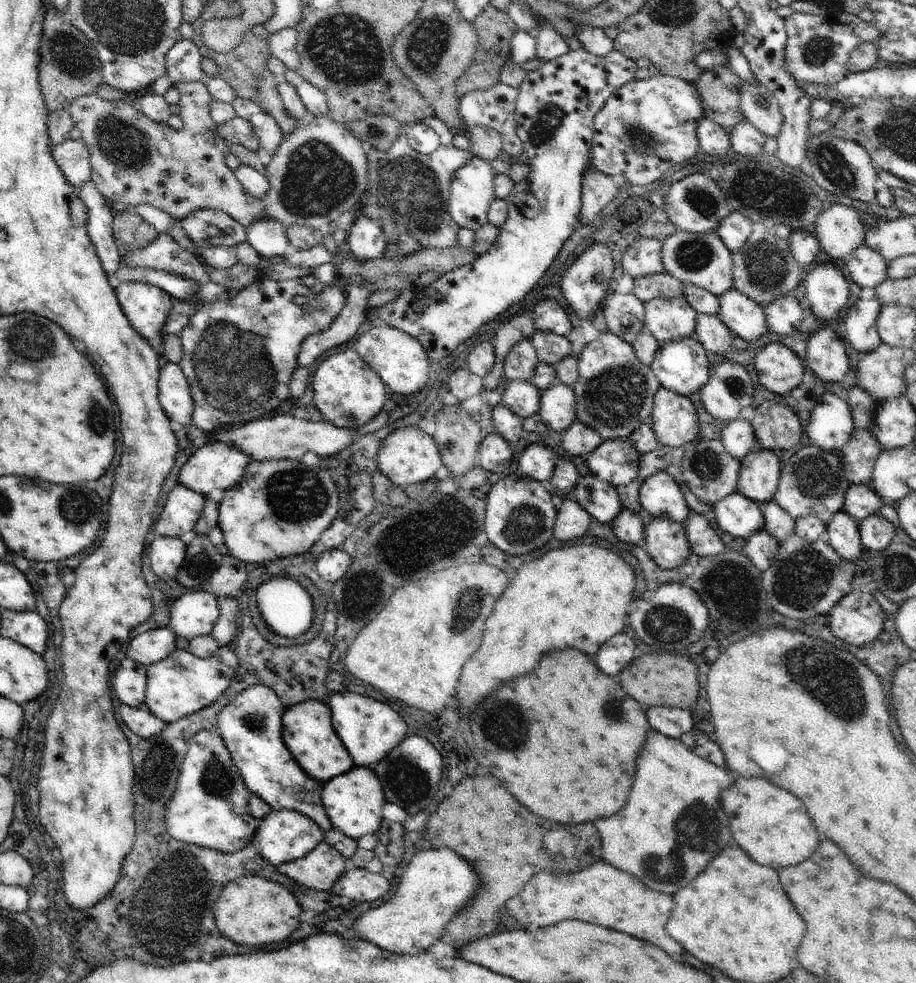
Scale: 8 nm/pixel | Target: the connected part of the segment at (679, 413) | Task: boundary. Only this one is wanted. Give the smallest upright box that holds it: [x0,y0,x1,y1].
[649,387,699,448]

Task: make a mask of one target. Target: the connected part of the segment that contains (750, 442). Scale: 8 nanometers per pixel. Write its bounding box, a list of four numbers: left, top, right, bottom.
[720,419,757,460]

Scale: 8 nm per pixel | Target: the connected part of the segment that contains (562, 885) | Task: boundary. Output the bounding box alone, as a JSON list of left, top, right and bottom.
[505,859,682,960]

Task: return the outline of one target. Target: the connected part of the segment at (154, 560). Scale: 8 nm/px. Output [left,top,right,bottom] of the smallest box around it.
[148,537,187,582]

